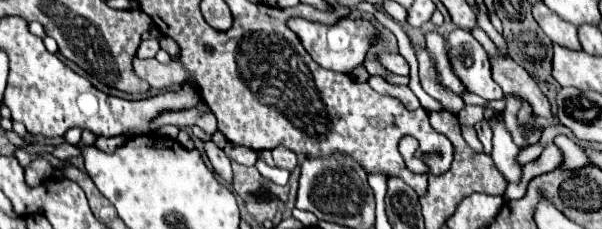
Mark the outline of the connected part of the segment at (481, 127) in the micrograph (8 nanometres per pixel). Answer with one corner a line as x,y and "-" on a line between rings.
480,121
476,123
476,131
478,131
478,139
484,143
484,153
492,153
492,129
488,125
488,121

